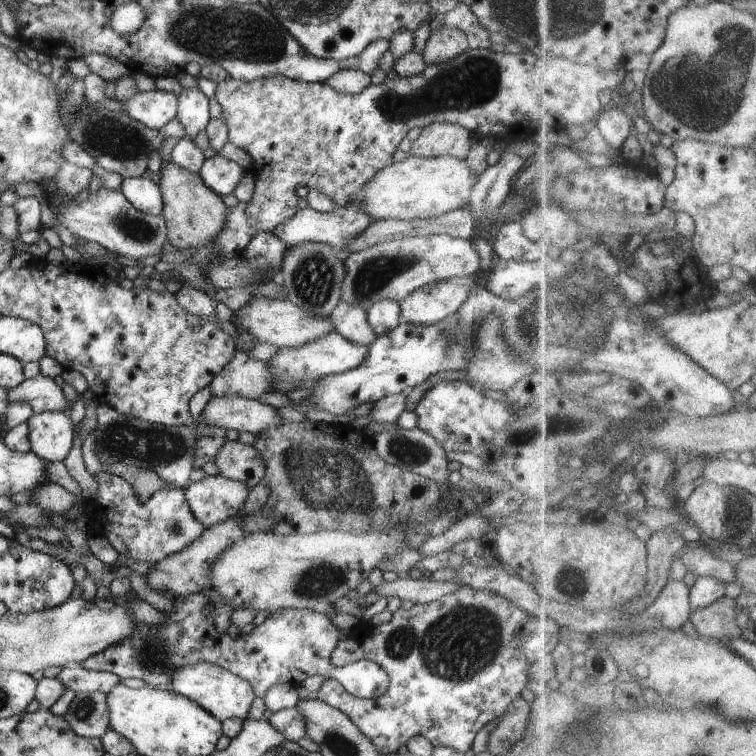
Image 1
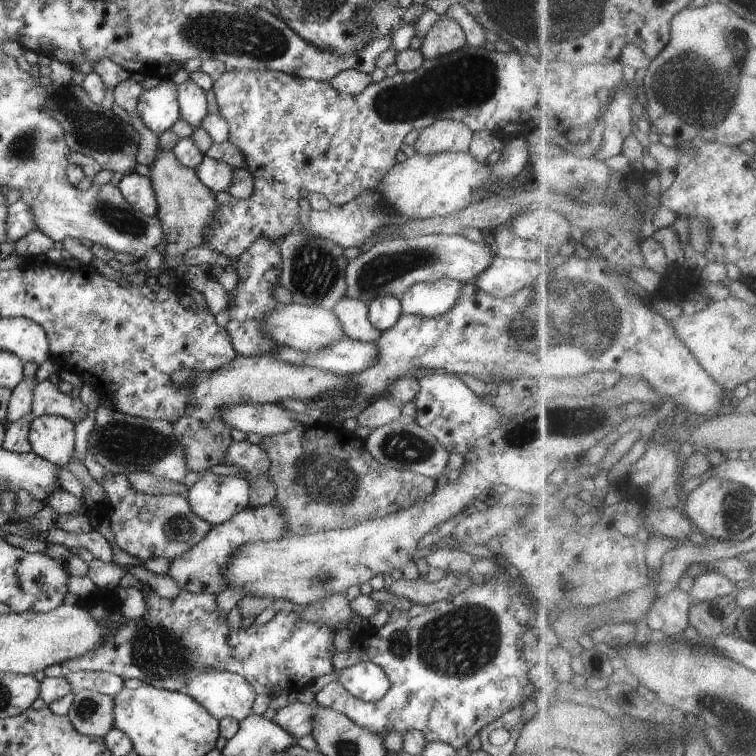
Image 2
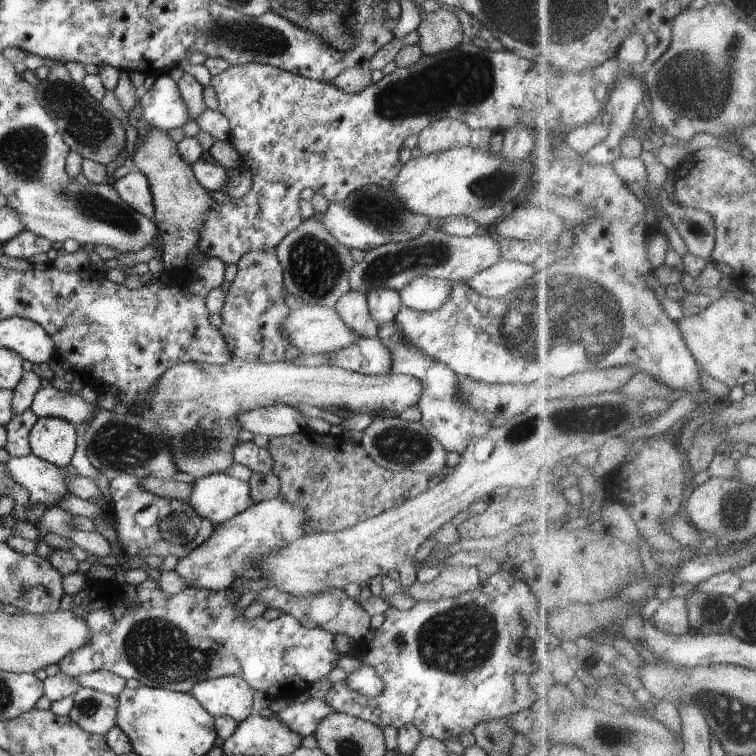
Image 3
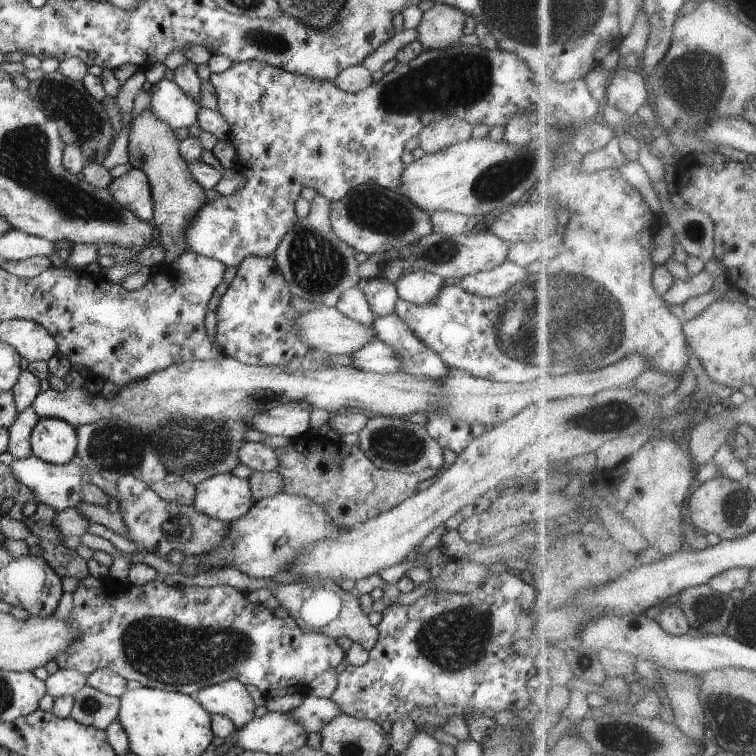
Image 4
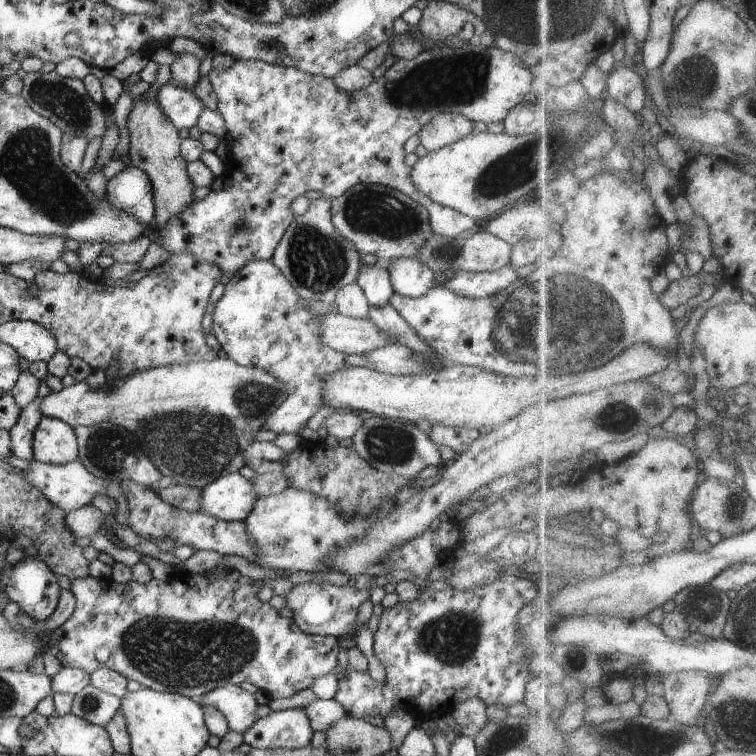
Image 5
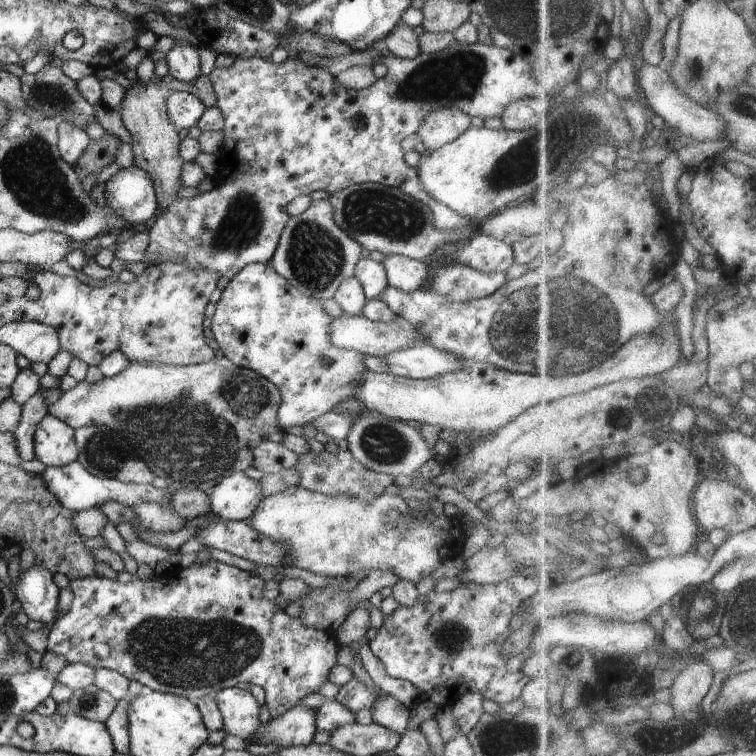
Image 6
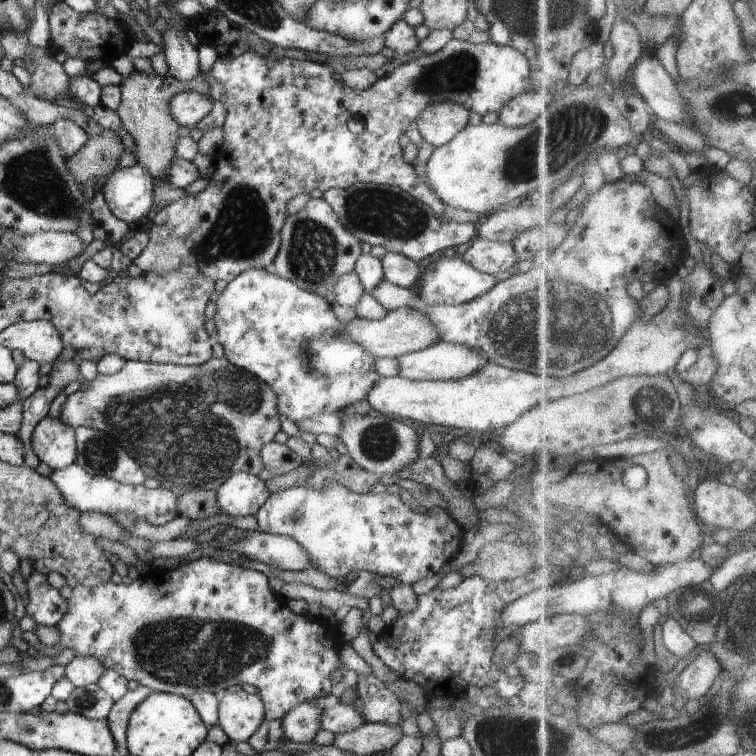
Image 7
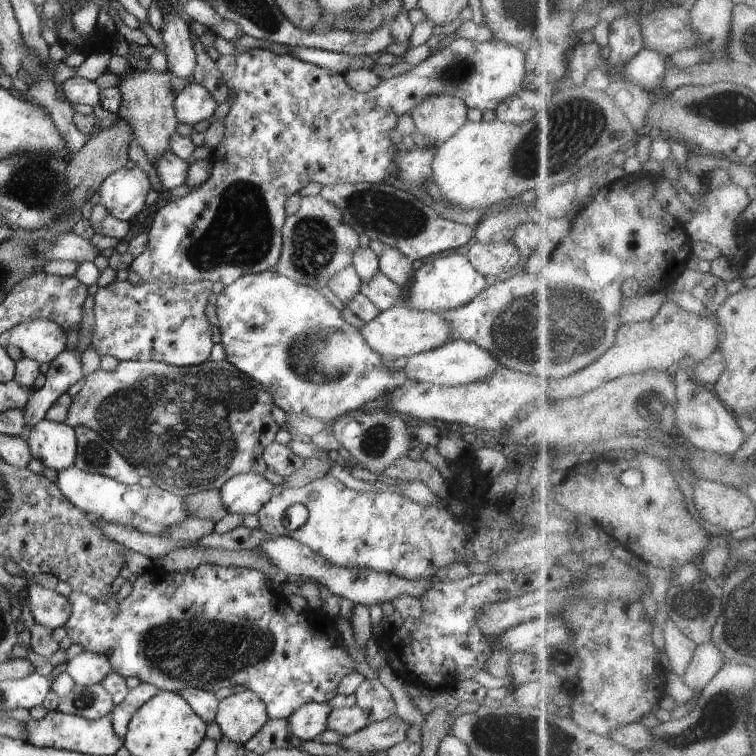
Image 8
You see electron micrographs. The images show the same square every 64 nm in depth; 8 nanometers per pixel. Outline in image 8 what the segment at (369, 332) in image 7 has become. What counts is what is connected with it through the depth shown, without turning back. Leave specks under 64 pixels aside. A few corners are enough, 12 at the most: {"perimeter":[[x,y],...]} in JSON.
{"perimeter":[[380,311],[358,329],[385,359],[410,358],[452,341],[442,314]]}

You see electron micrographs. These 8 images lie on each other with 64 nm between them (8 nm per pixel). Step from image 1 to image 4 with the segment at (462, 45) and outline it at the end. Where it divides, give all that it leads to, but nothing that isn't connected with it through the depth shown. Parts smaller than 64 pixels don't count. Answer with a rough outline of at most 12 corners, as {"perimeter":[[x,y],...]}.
{"perimeter":[[436,3],[416,28],[424,50],[459,43],[468,14]]}

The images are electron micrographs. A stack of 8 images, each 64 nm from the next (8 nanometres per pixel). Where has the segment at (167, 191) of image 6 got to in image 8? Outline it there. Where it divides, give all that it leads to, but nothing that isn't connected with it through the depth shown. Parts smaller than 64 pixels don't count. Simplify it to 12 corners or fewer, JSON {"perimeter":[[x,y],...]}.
{"perimeter":[[152,68],[120,76],[118,117],[149,161],[180,129],[173,102],[194,83]]}

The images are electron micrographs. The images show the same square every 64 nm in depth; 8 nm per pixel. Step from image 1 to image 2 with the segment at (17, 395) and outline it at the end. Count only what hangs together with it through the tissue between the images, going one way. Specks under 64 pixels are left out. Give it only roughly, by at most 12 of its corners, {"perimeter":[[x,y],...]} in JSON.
{"perimeter":[[49,379],[35,382],[36,417],[55,415],[74,424],[87,410]]}

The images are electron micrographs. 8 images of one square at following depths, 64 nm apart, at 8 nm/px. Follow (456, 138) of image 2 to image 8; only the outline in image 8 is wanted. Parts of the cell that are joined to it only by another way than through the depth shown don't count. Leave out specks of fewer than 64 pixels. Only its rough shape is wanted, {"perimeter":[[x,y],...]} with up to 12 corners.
{"perimeter":[[432,94],[411,112],[416,133],[446,142],[468,121],[452,94]]}

